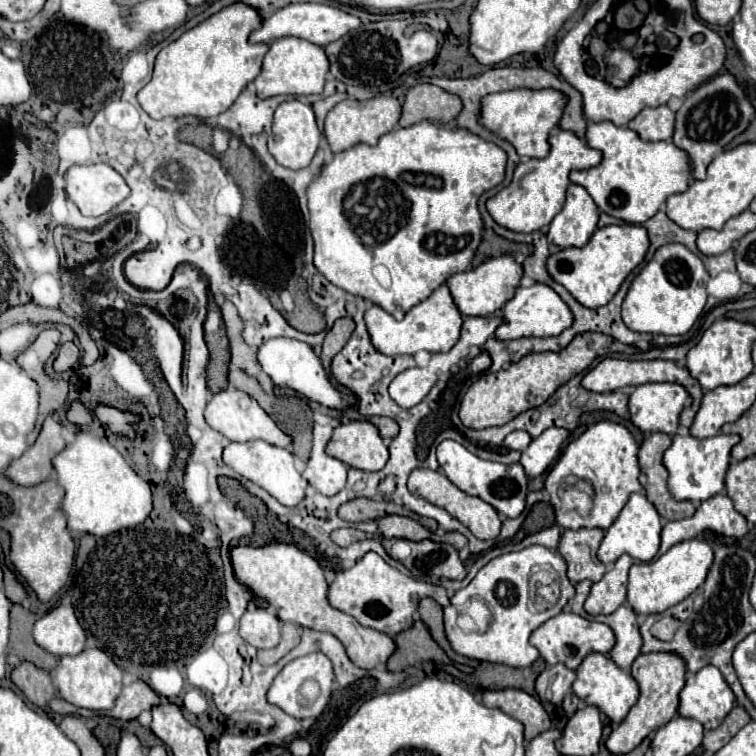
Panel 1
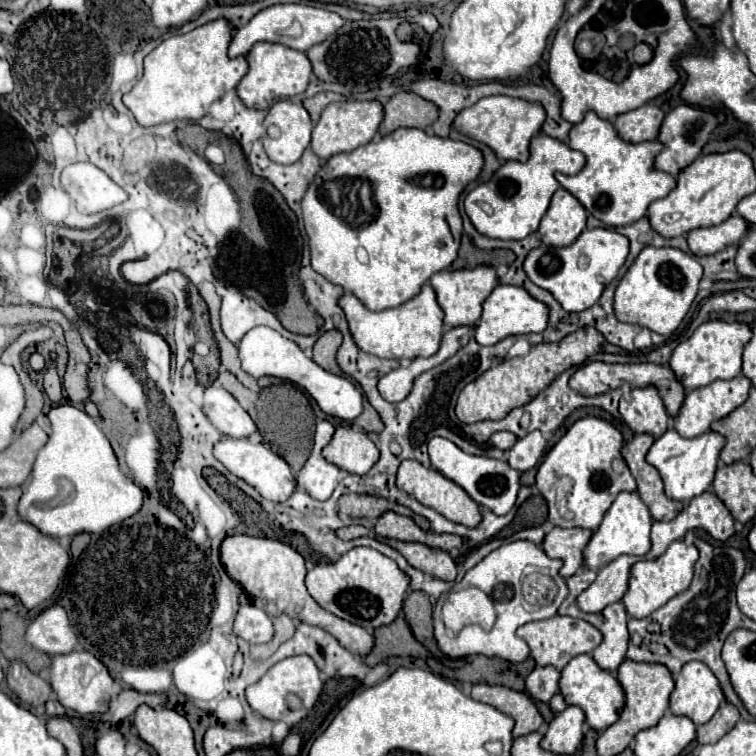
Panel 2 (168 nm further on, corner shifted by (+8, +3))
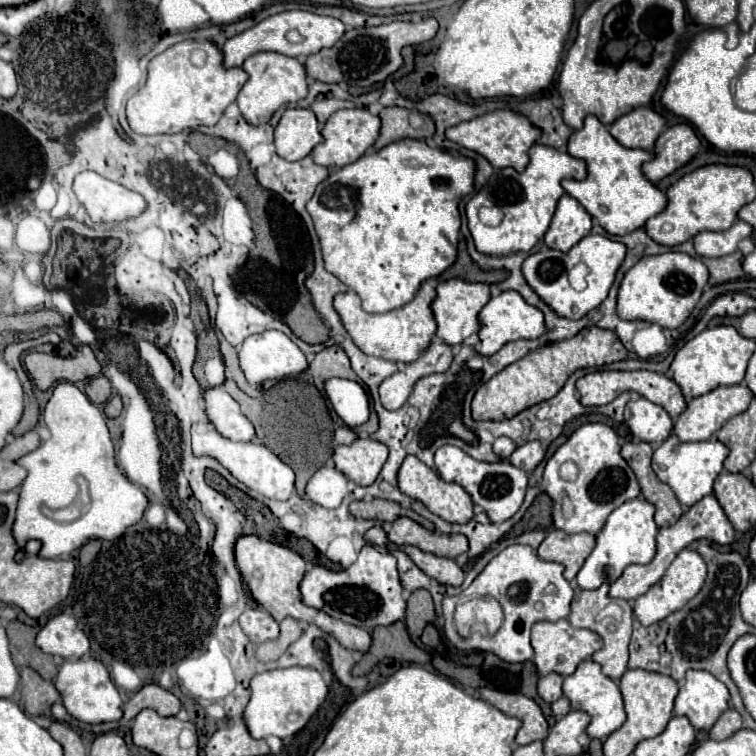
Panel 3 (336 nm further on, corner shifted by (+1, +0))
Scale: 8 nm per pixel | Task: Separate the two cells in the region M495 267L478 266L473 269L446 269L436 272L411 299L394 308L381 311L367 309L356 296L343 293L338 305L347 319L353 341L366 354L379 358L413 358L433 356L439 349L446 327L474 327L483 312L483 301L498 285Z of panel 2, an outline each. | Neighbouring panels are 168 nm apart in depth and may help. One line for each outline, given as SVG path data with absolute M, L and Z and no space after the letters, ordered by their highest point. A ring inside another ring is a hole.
M478 266L473 269L446 269L436 272L428 282L431 283L437 303L443 310L444 327L457 328L458 326L474 327L483 312L483 301L491 294L498 285L498 276L495 267Z
M425 282L416 296L394 308L381 311L369 310L351 293L343 293L338 305L347 319L353 341L366 354L373 354L379 358L413 360L413 358L433 356L439 349L442 332L445 329L444 315L430 282Z

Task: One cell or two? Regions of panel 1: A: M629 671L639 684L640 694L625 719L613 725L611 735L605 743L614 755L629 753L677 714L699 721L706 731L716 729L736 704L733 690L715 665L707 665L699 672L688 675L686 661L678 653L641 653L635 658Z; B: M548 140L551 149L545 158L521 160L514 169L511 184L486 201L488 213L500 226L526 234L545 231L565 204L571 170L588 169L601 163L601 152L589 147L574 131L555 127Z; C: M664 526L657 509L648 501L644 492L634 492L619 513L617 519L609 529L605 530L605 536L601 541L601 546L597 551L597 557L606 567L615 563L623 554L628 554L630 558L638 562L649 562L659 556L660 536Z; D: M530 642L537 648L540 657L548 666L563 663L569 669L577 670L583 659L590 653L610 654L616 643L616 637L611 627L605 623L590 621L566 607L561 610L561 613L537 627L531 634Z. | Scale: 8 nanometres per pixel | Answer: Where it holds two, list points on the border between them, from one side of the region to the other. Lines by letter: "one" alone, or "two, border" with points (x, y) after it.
A: two, border (687, 674), (684, 685), (678, 694), (678, 713)
B: one
C: one
D: one

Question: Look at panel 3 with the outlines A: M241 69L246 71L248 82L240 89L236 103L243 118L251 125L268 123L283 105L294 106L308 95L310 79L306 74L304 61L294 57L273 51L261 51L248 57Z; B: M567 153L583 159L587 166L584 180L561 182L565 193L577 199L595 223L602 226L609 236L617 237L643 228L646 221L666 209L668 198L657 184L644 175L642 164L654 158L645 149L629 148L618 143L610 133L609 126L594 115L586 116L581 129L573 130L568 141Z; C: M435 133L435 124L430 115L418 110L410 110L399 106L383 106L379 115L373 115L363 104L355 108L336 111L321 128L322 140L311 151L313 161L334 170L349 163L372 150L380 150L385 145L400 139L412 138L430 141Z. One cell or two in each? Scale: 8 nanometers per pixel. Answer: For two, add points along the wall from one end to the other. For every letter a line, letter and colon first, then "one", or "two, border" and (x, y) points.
A: one
B: one
C: two, border (379, 115), (380, 128), (372, 149)

